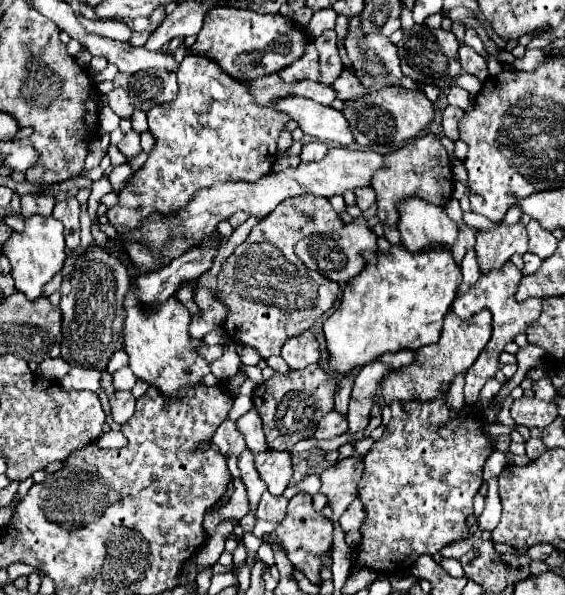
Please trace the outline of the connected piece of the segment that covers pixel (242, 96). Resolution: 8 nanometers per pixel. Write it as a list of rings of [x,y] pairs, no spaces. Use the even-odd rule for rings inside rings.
[[[195,54],[183,58],[177,82],[177,100],[147,112],[149,130],[155,138],[147,162],[119,192],[119,204],[107,210],[109,222],[121,234],[137,230],[141,221],[155,212],[163,216],[179,214],[197,190],[225,182],[259,180],[271,172],[277,160],[273,148],[277,148],[277,138],[291,120],[289,114],[275,108],[281,98],[259,106],[249,92],[249,84],[227,76],[215,60]]]

